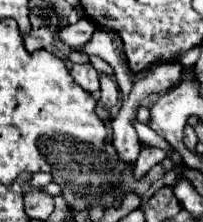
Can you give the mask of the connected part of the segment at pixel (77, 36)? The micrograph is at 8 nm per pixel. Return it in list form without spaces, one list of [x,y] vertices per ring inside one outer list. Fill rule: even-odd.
[[[81,19],[75,25],[67,25],[63,29],[63,37],[59,39],[69,47],[81,47],[91,39],[93,31],[95,31],[95,25],[89,23],[89,19]]]

